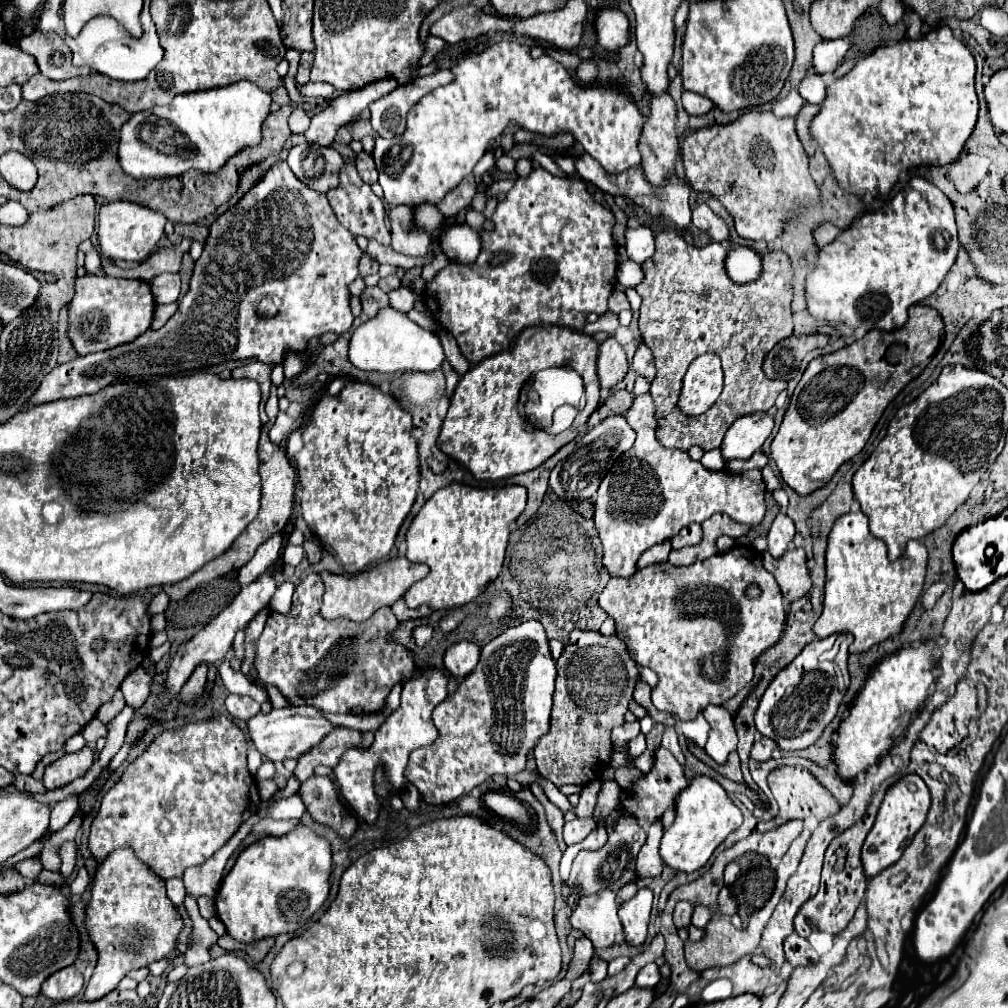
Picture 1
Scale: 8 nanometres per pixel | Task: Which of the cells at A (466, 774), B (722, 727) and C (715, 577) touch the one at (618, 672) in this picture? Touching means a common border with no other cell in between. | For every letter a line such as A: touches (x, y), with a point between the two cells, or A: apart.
A: touches (551, 705)
B: apart
C: touches (627, 650)

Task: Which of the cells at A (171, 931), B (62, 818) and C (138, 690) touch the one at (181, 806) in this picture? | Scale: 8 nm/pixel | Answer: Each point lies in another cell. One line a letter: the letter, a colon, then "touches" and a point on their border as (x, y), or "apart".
A: touches (138, 857)
B: apart
C: apart

